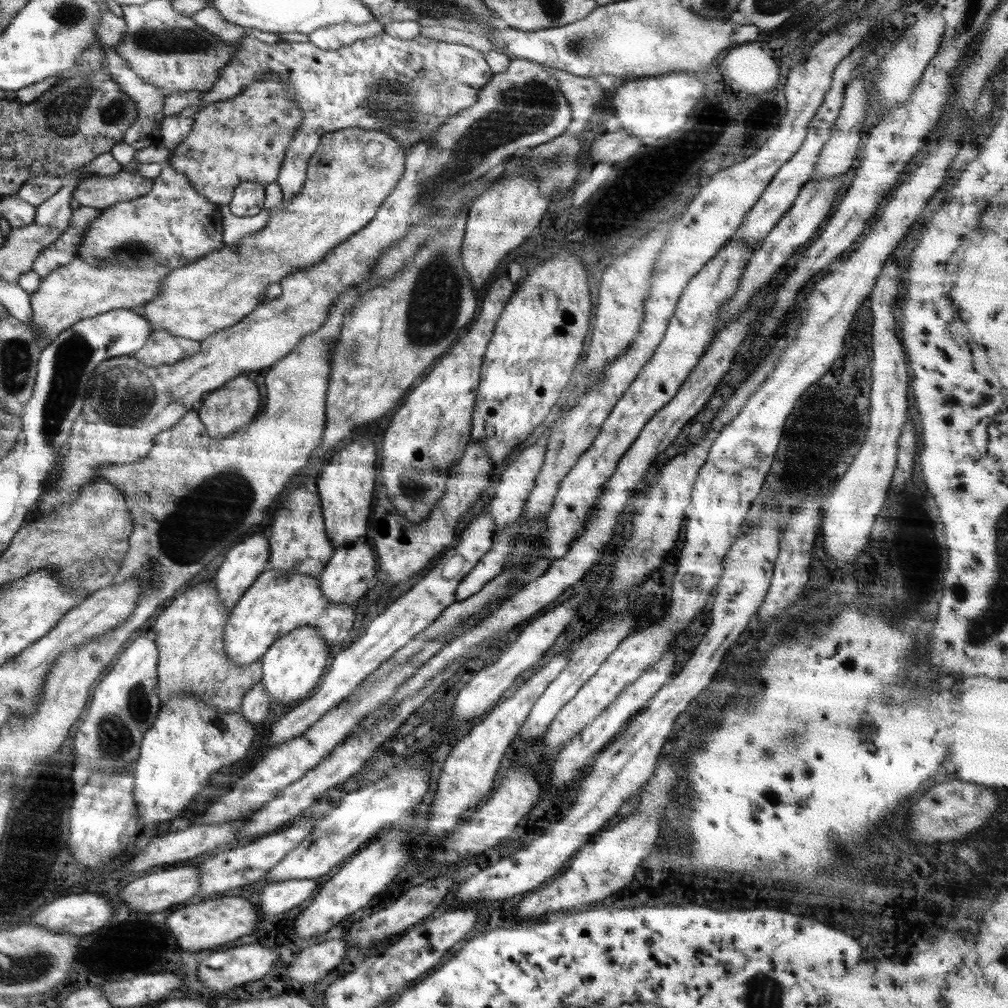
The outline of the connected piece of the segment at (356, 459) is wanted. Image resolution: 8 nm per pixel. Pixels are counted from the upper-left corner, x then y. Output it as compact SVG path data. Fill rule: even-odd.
M368 438L349 440L332 454L317 478L318 496L326 526L326 536L332 548L346 548L368 534L367 520L371 514L372 494L376 486L376 448Z

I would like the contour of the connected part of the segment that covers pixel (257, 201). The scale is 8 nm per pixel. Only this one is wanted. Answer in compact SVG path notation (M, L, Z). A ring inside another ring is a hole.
M243 182L233 191L227 211L234 216L256 216L265 210L265 185L259 182Z

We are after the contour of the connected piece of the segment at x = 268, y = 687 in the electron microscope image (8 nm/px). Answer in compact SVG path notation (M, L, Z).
M314 628L298 629L272 644L261 658L262 686L270 700L282 706L300 702L310 696L310 692L322 679L326 658L330 654L329 647L323 644L322 638L313 630Z

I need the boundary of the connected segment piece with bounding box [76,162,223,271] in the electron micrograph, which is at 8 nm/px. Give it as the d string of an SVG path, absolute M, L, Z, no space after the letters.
M166 162L161 168L161 174L153 181L149 195L100 209L101 216L86 230L76 257L91 266L107 262L125 268L168 266L174 271L214 250L222 249L219 205L199 194L186 175Z

